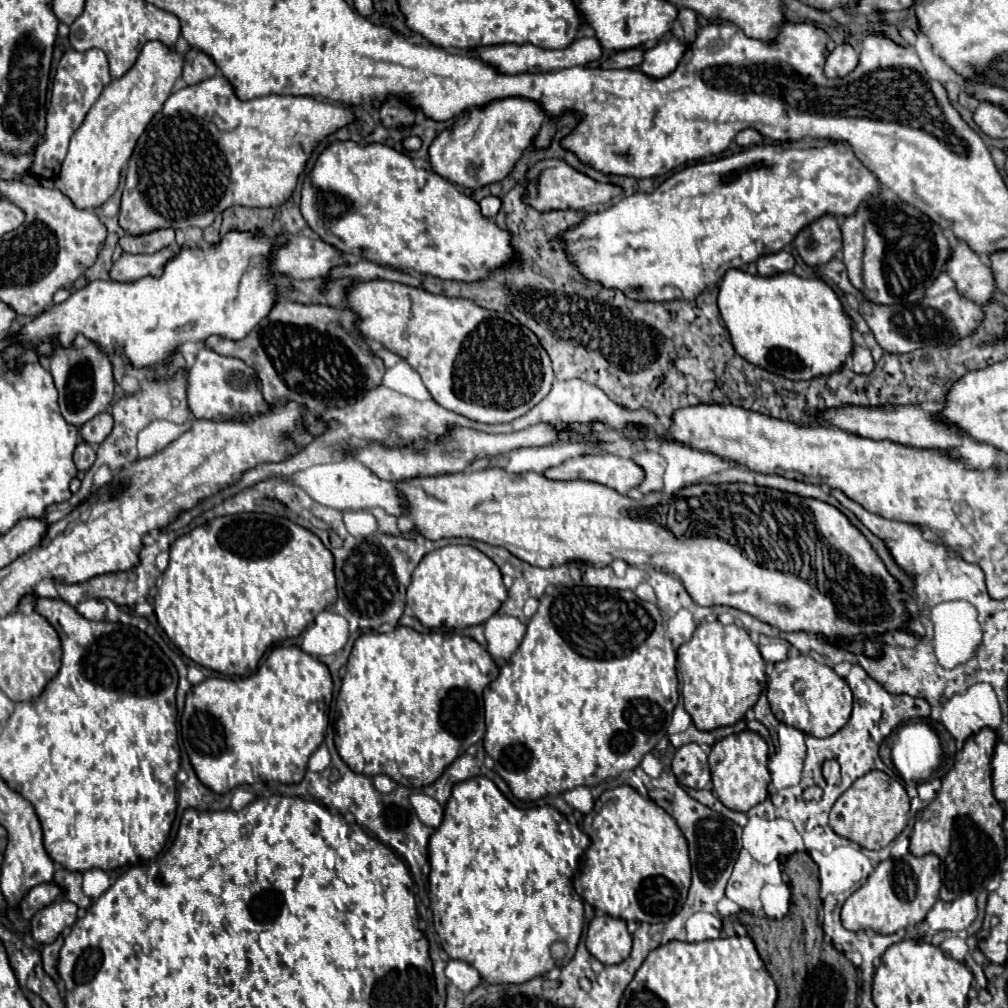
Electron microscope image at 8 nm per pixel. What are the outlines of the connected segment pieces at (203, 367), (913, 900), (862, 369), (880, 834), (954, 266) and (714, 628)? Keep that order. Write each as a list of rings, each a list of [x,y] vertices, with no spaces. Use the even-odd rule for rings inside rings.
[[[200,350],[194,366],[186,374],[188,382],[188,406],[196,418],[206,420],[232,420],[252,418],[268,410],[268,404],[260,392],[260,380],[256,372],[238,358],[216,354],[214,350]]]
[[[906,854],[898,860],[888,858],[868,876],[866,884],[858,888],[842,906],[842,924],[848,930],[872,928],[878,934],[894,934],[900,928],[916,926],[938,900],[940,892],[940,858],[926,854],[922,858]]]
[[[856,344],[856,350],[852,352],[852,370],[856,374],[870,374],[874,370],[874,360],[872,360],[872,354],[870,350],[866,348],[860,348]]]
[[[870,770],[868,774],[860,776],[834,804],[830,812],[830,828],[862,848],[880,850],[888,846],[906,826],[910,810],[910,798],[904,786],[892,780],[888,774],[880,770]]]
[[[960,242],[952,250],[952,258],[948,260],[946,272],[956,282],[956,288],[964,298],[976,302],[978,306],[990,304],[990,298],[996,290],[994,272],[964,242]]]
[[[718,620],[698,624],[694,636],[678,648],[678,672],[682,676],[684,708],[692,716],[692,722],[698,730],[714,730],[742,720],[744,712],[756,704],[756,698],[760,696],[762,690],[762,682],[766,680],[764,660],[760,656],[758,646],[750,640],[748,632],[736,624],[724,626]]]

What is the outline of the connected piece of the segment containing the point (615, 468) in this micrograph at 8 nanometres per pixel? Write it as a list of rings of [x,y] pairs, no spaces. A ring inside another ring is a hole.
[[[578,456],[578,458],[570,458],[562,462],[556,468],[548,468],[544,476],[550,480],[590,480],[590,482],[598,482],[608,488],[614,488],[620,494],[628,494],[630,488],[636,488],[642,484],[644,470],[636,462],[618,458],[618,456]]]

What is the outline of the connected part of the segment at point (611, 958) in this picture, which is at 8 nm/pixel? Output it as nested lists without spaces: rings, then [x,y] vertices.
[[[596,916],[588,926],[586,948],[606,966],[620,964],[632,950],[632,936],[626,930],[626,922],[610,916]]]

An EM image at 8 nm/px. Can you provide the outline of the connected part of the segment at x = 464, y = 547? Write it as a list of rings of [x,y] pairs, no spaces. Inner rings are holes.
[[[450,544],[428,552],[412,572],[406,604],[426,628],[462,630],[484,624],[506,600],[506,586],[498,566],[470,544]]]

